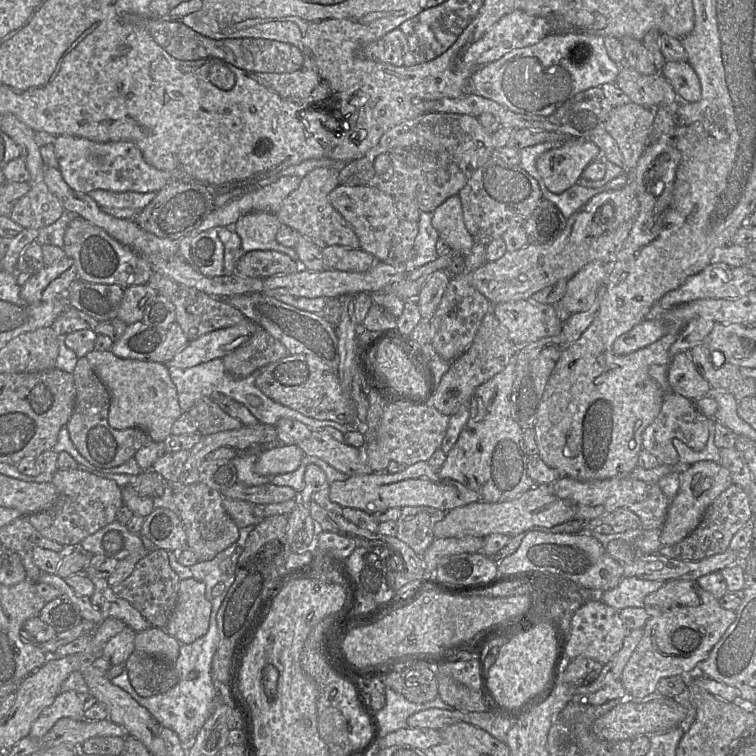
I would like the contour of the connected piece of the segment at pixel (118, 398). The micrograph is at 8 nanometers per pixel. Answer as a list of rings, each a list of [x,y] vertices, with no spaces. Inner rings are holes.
[[[93,350],[85,358],[109,391],[108,423],[112,428],[140,428],[149,434],[153,442],[163,442],[171,435],[172,425],[183,411],[179,405],[176,386],[165,363],[123,359],[110,350]]]

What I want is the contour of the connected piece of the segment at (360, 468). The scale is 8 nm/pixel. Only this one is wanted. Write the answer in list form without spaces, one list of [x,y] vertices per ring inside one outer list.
[[[311,428],[311,435],[297,444],[306,456],[316,456],[349,476],[374,473],[361,449],[339,442],[316,429]]]

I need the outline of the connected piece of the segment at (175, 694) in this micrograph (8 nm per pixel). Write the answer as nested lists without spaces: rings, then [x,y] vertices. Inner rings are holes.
[[[211,614],[209,629],[204,636],[191,644],[181,644],[179,656],[174,663],[174,669],[178,677],[178,682],[168,691],[152,697],[142,697],[138,695],[129,681],[126,669],[120,675],[111,679],[111,683],[113,685],[123,689],[139,705],[146,708],[161,726],[174,731],[178,735],[182,746],[186,751],[188,751],[193,746],[198,731],[202,728],[202,726],[210,717],[217,705],[224,704],[224,702],[219,702],[219,695],[214,687],[211,672],[212,660],[216,653],[219,641],[216,616],[217,614]]]

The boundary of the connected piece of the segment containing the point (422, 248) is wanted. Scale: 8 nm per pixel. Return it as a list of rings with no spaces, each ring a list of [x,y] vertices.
[[[420,212],[418,220],[418,234],[415,238],[414,257],[407,262],[398,262],[388,257],[385,263],[395,266],[399,271],[407,273],[411,269],[419,268],[434,261],[438,255],[436,243],[439,239],[438,231],[432,226],[432,212]]]

